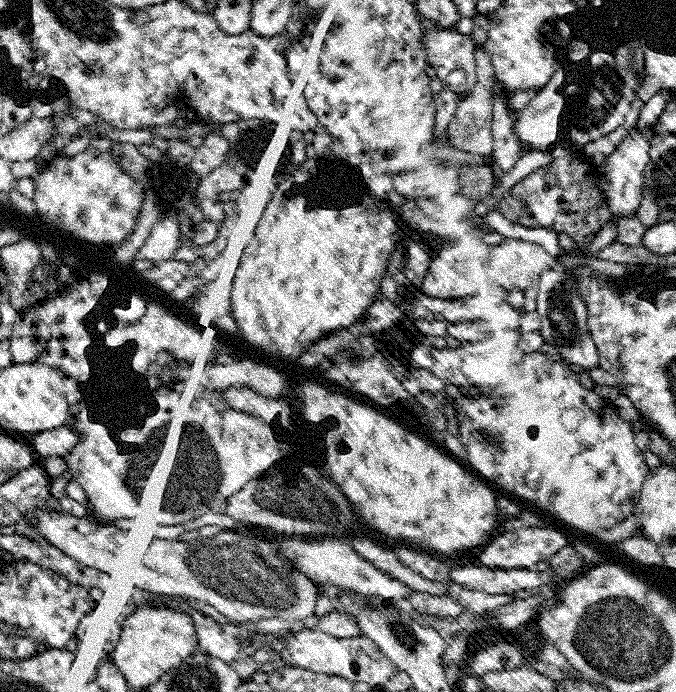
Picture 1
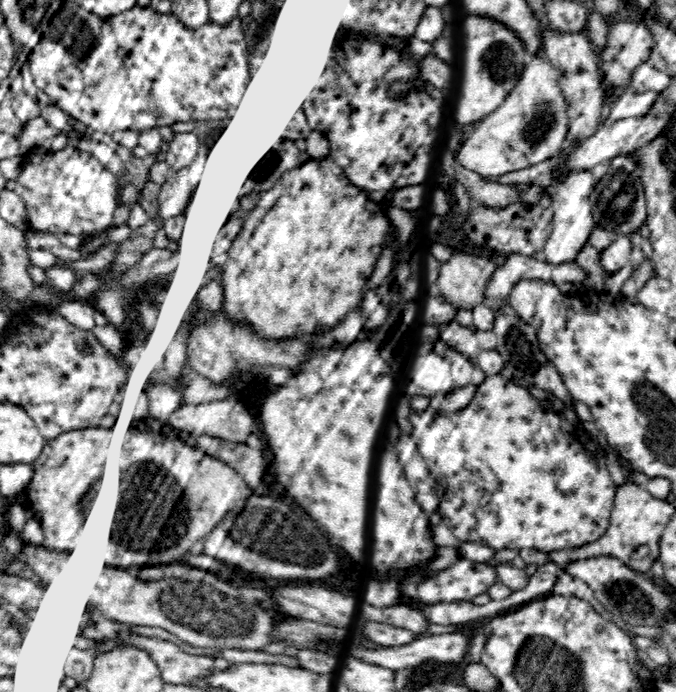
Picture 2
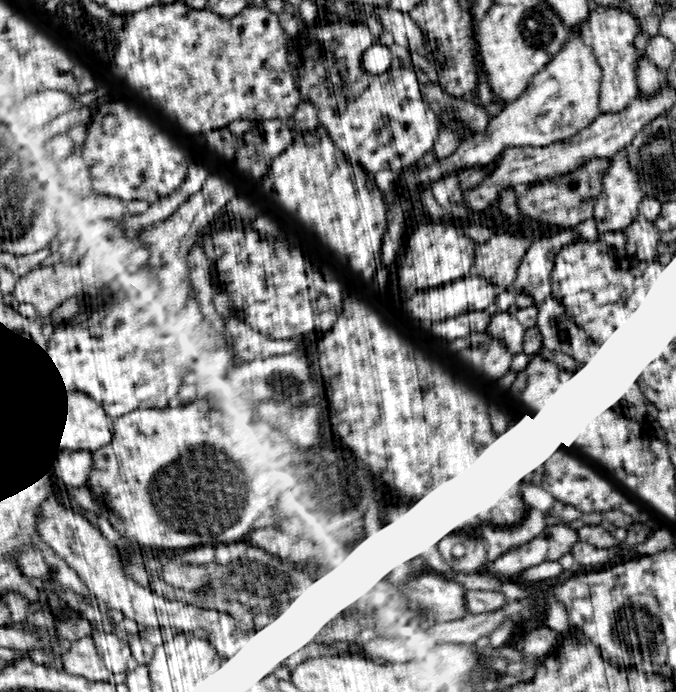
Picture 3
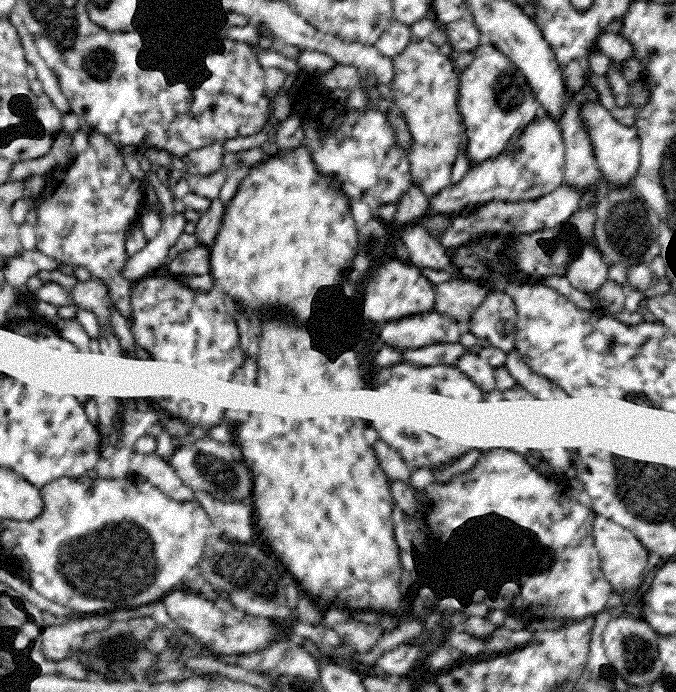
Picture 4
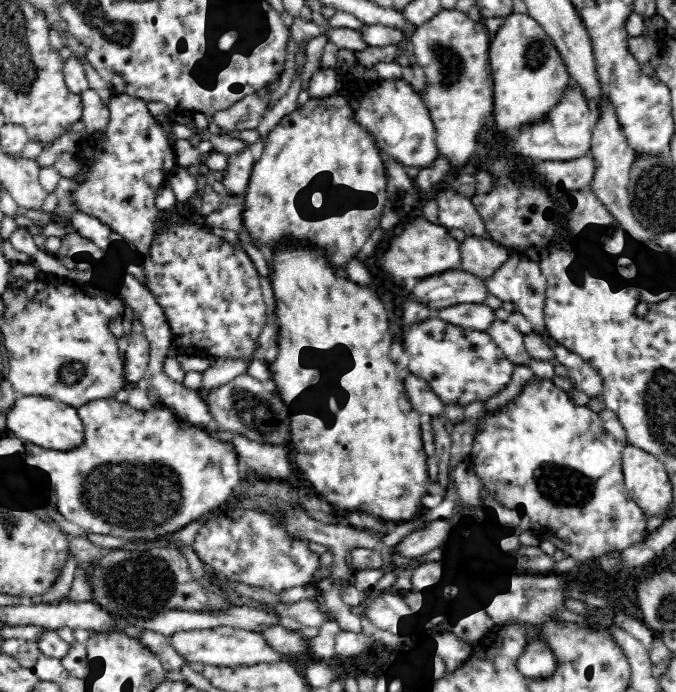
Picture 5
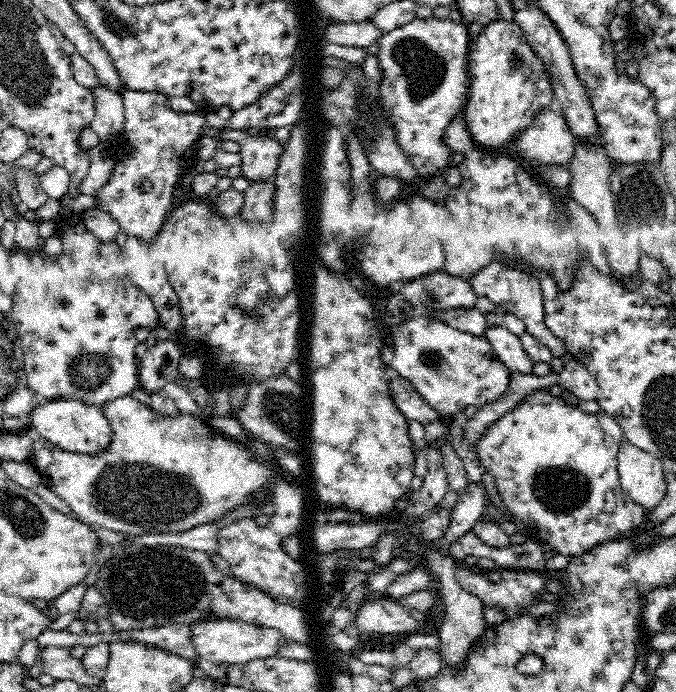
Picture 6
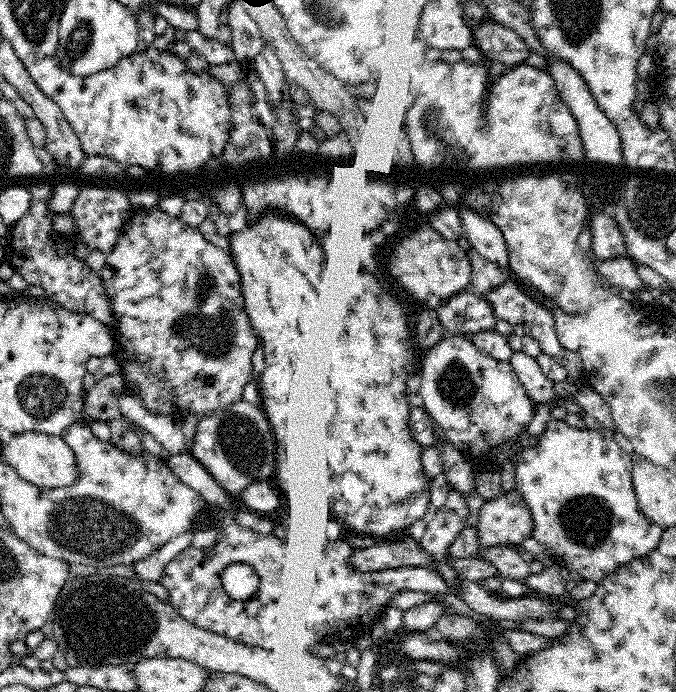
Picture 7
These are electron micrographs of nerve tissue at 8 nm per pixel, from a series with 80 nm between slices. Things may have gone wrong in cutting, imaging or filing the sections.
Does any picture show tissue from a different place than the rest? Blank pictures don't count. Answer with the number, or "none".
none

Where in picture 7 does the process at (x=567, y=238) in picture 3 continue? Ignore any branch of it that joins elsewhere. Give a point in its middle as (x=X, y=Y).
(x=511, y=302)

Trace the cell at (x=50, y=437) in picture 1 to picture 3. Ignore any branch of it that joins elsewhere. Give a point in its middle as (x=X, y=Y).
(x=73, y=469)

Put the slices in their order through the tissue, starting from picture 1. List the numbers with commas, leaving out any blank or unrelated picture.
1, 2, 3, 4, 5, 6, 7

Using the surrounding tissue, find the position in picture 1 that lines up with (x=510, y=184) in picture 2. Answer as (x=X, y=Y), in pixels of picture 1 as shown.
(x=560, y=165)

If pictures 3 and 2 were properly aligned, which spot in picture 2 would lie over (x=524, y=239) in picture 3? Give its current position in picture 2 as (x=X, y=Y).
(x=481, y=264)

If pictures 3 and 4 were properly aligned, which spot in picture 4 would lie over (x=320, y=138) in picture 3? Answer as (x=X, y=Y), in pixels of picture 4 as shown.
(x=299, y=166)

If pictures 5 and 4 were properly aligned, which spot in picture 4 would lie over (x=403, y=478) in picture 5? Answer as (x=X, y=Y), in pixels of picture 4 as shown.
(x=369, y=558)

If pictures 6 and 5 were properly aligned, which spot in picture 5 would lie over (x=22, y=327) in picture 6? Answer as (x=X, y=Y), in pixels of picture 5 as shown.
(x=4, y=328)

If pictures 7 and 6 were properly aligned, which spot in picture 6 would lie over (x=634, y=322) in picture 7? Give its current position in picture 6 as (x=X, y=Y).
(x=644, y=323)

